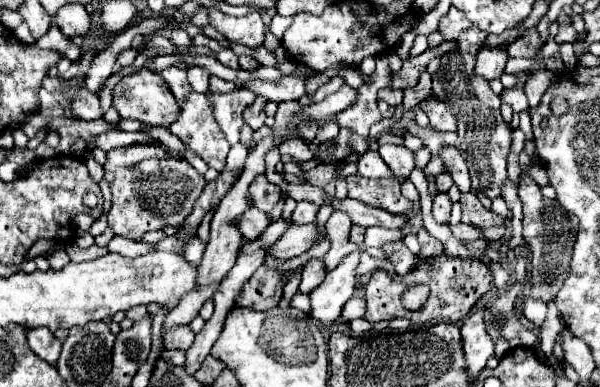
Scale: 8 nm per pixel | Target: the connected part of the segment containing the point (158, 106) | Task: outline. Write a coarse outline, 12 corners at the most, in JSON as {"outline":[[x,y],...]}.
{"outline":[[138,68],[112,90],[120,118],[169,127],[180,116],[164,78]]}

